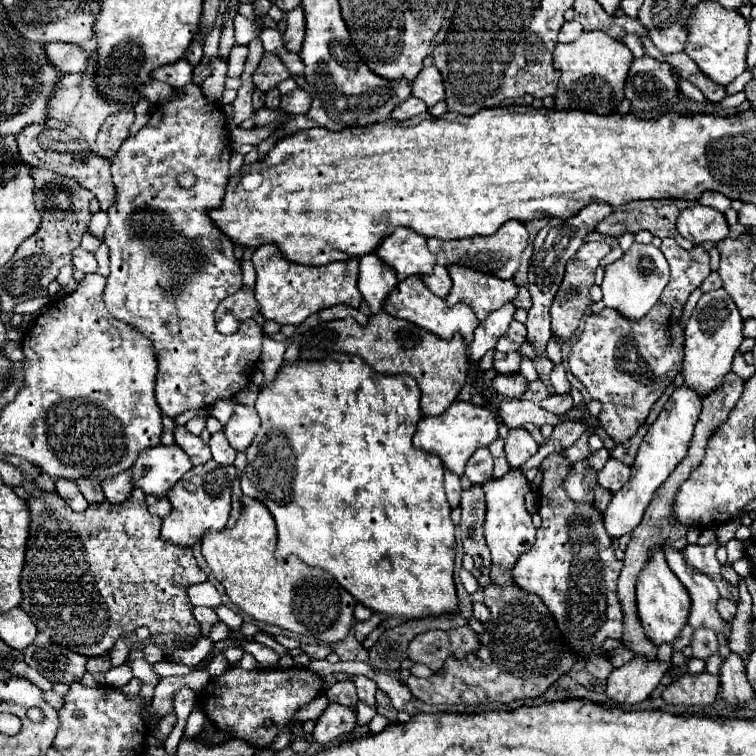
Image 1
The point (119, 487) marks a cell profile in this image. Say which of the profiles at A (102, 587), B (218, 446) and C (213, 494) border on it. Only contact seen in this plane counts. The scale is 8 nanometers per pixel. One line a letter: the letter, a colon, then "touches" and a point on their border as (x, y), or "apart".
A: touches (119, 502)
B: apart
C: apart

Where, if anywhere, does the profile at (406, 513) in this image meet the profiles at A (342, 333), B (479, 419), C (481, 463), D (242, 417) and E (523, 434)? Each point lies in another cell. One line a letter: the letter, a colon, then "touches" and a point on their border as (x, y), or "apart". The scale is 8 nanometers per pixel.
A: touches (373, 370)
B: touches (424, 450)
C: apart
D: touches (258, 430)
E: apart

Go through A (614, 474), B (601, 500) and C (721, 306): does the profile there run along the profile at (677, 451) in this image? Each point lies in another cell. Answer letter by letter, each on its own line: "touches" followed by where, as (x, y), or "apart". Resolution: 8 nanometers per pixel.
A: touches (626, 482)
B: touches (608, 504)
C: touches (693, 390)

